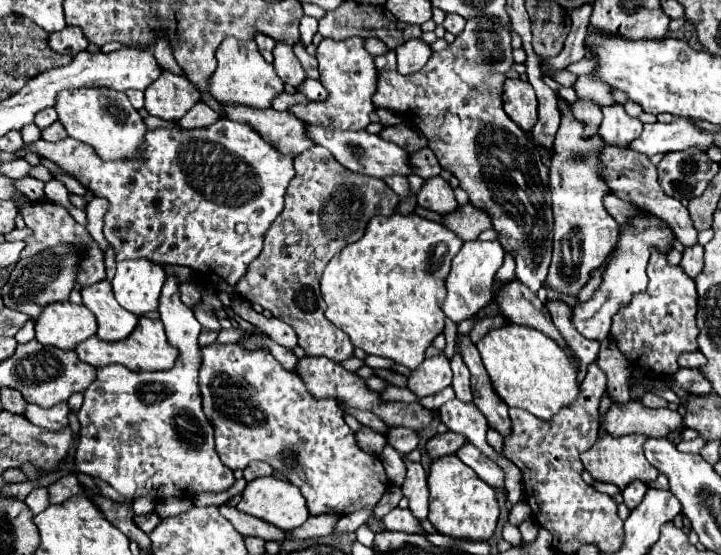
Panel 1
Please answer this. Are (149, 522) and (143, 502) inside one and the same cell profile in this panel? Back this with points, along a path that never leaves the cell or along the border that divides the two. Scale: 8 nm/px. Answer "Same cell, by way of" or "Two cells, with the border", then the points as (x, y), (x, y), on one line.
Two cells, with the border (135, 516), (147, 515), (148, 513), (154, 512)

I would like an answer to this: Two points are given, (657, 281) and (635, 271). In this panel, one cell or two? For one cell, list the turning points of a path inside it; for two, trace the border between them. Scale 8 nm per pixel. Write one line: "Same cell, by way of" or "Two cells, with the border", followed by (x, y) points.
Two cells, with the border (620, 308), (631, 301), (632, 295), (644, 292), (647, 289), (648, 276), (646, 271), (651, 250), (658, 248), (662, 253), (666, 254)

